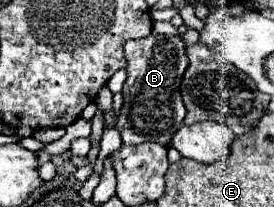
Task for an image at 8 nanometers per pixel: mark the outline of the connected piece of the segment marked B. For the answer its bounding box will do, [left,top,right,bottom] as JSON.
[115,34,187,146]

